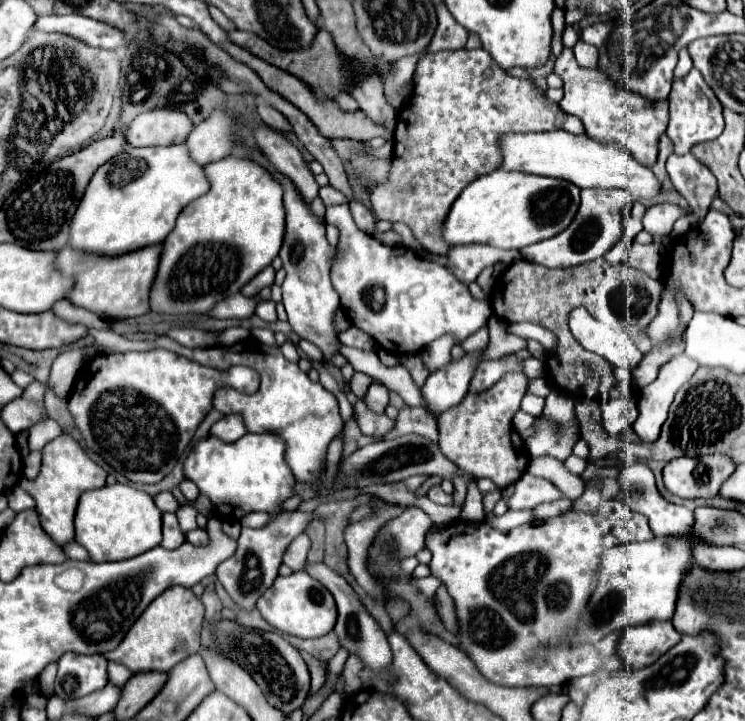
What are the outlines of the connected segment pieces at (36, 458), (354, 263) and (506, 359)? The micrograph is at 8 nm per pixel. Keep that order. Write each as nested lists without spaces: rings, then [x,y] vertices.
[[[41,451],[29,453],[29,456],[23,460],[23,474],[25,474],[25,478],[29,478],[29,480],[37,478],[37,474],[39,474],[39,470],[41,470],[41,461]]]
[[[347,204],[341,206],[329,206],[325,211],[325,223],[339,228],[339,244],[337,244],[337,260],[331,268],[331,282],[333,288],[339,292],[341,308],[351,318],[353,326],[367,332],[379,348],[403,354],[405,344],[409,338],[409,352],[419,352],[433,340],[437,340],[443,334],[453,334],[459,342],[477,332],[483,324],[487,324],[491,316],[491,304],[489,300],[475,300],[469,294],[469,288],[459,282],[447,268],[421,258],[407,246],[387,246],[375,240],[373,236],[357,230],[351,212]]]
[[[509,354],[509,356],[503,356],[499,360],[483,360],[473,376],[473,382],[471,382],[471,392],[481,392],[481,390],[487,390],[491,388],[495,382],[499,382],[505,374],[523,374],[523,360],[517,358],[515,354]]]

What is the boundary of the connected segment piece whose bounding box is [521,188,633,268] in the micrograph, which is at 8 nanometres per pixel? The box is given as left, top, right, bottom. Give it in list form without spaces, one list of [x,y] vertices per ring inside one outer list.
[[[581,190],[581,206],[571,226],[553,238],[529,245],[521,256],[547,268],[571,268],[605,256],[623,234],[623,220],[631,212],[633,198],[623,190]]]

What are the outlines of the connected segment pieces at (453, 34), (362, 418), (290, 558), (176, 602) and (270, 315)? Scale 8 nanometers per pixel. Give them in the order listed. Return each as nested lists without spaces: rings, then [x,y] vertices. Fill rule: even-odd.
[[[437,6],[437,18],[439,26],[435,30],[435,36],[427,48],[429,54],[439,52],[439,50],[461,50],[467,44],[469,32],[449,14],[445,6]]]
[[[355,414],[355,420],[361,432],[367,436],[383,438],[393,428],[393,420],[387,418],[385,414]]]
[[[301,534],[299,538],[295,538],[285,554],[283,554],[283,564],[287,564],[293,572],[299,572],[305,568],[305,558],[307,558],[307,550],[309,550],[309,538],[305,534]]]
[[[171,586],[145,608],[145,614],[141,614],[141,618],[137,618],[137,622],[131,626],[129,634],[125,636],[125,642],[121,642],[117,650],[105,654],[105,658],[125,664],[135,674],[147,672],[147,670],[169,672],[175,664],[199,652],[199,634],[203,626],[203,614],[205,614],[205,608],[191,588]]]
[[[265,300],[265,302],[259,302],[257,304],[257,310],[255,314],[265,320],[265,322],[275,322],[277,320],[277,312],[275,312],[275,302],[273,300]]]

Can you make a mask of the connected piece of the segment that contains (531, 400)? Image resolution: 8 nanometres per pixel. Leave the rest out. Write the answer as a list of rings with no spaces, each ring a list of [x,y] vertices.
[[[527,394],[525,398],[523,398],[523,402],[521,402],[521,410],[525,410],[525,412],[529,412],[531,416],[539,416],[541,414],[541,406],[545,404],[545,400],[543,398],[539,398],[539,396],[531,396],[531,394]]]

